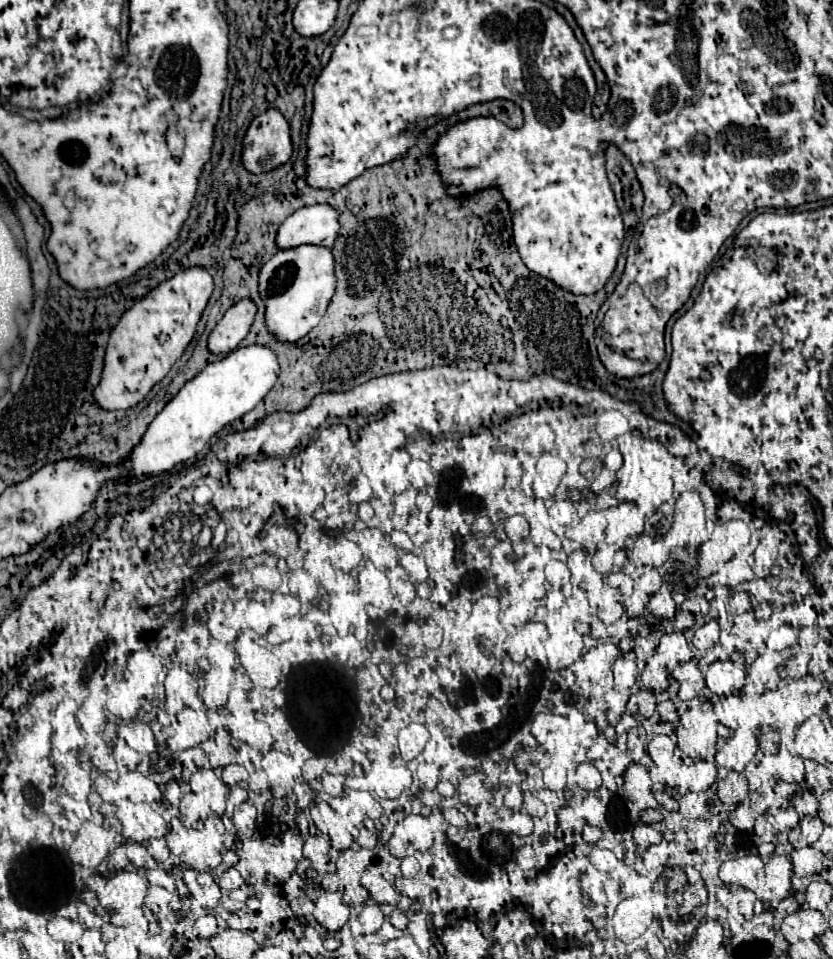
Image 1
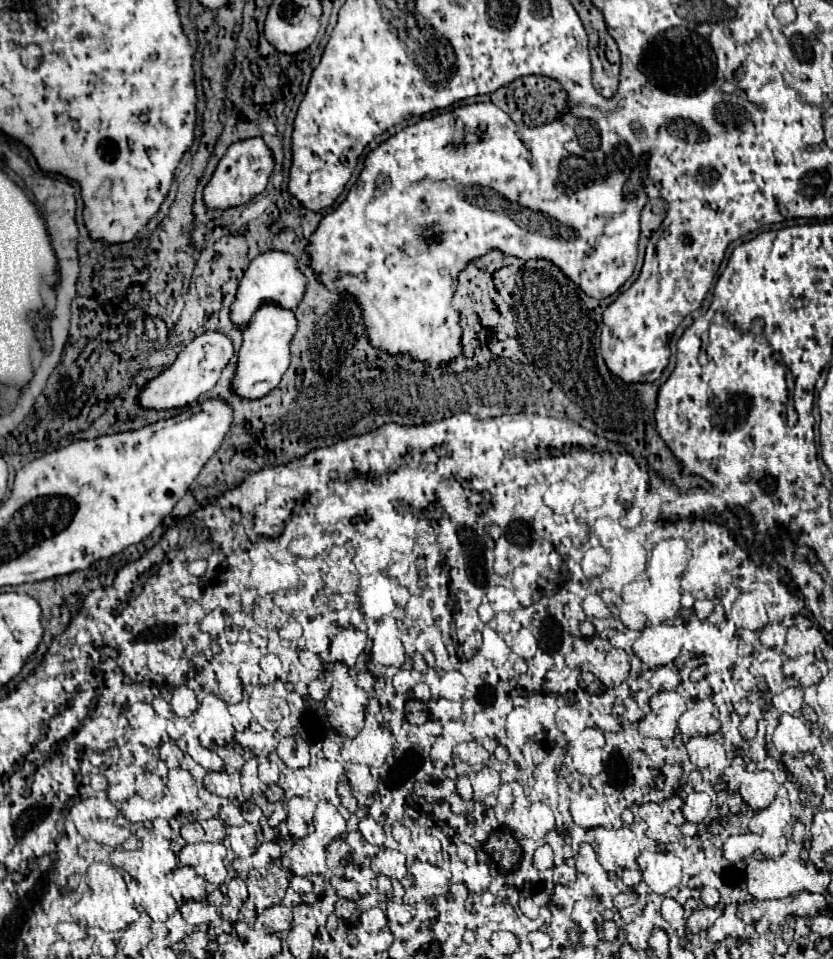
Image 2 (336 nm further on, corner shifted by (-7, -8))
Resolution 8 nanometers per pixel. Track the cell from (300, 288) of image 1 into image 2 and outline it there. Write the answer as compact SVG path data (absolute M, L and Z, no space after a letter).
M265 304L255 312L251 324L243 332L243 344L239 348L239 360L237 360L237 368L231 382L233 392L237 396L247 400L263 398L267 396L267 392L271 392L279 384L281 376L285 374L291 362L289 344L295 332L297 332L297 320L293 310L283 310L279 306Z

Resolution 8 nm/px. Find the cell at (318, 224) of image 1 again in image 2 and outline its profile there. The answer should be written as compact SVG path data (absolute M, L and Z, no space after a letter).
M267 250L251 262L243 280L239 282L239 288L237 288L237 294L235 294L235 304L231 304L231 322L235 324L235 328L245 330L247 324L251 322L251 316L265 302L267 304L279 304L281 308L293 310L301 302L303 292L305 292L305 278L297 270L295 256L279 252L279 250Z

